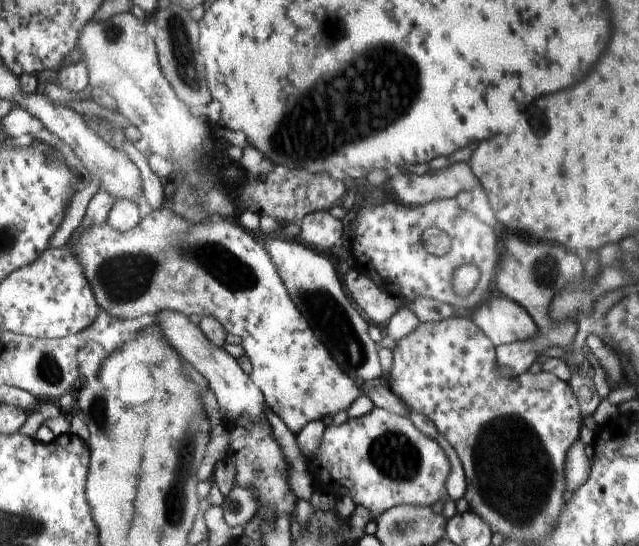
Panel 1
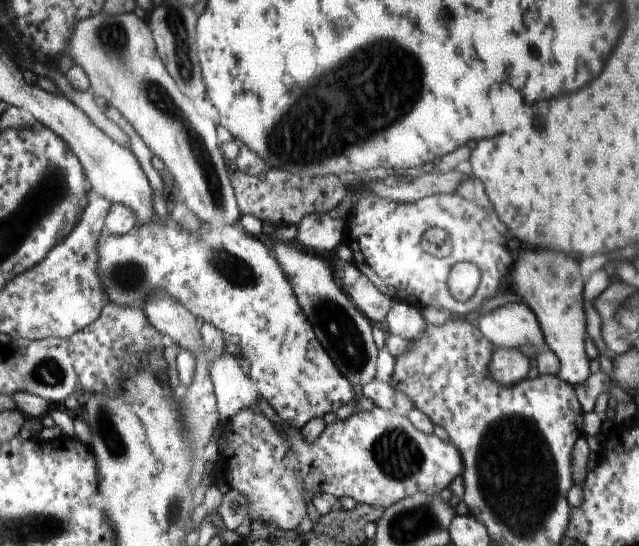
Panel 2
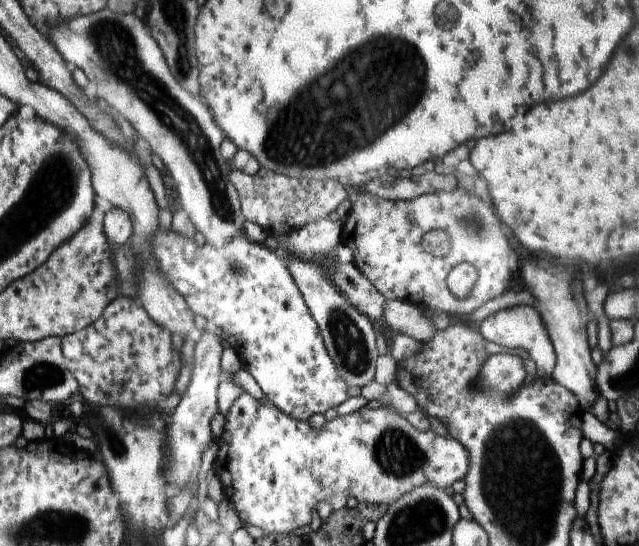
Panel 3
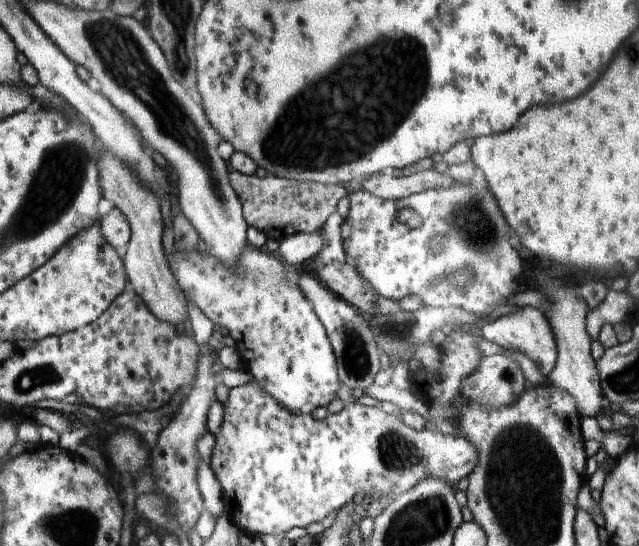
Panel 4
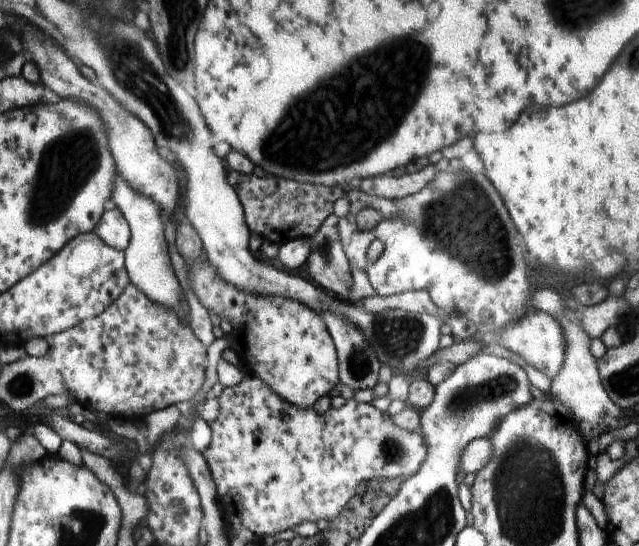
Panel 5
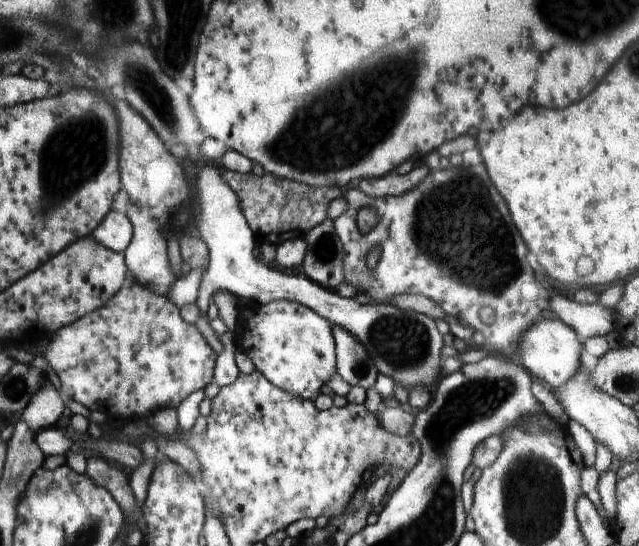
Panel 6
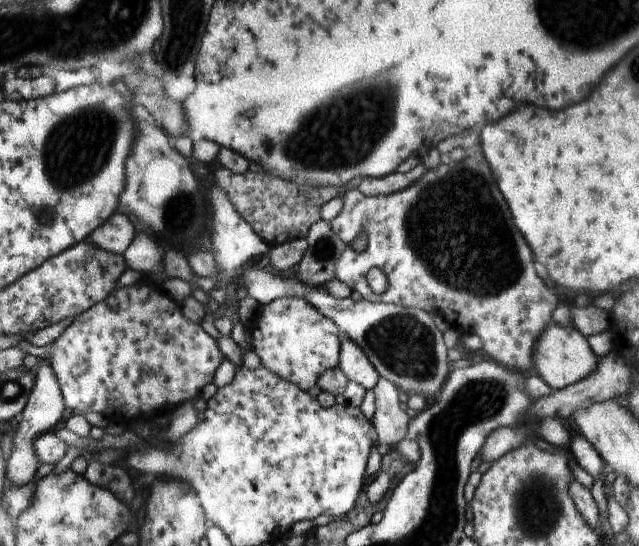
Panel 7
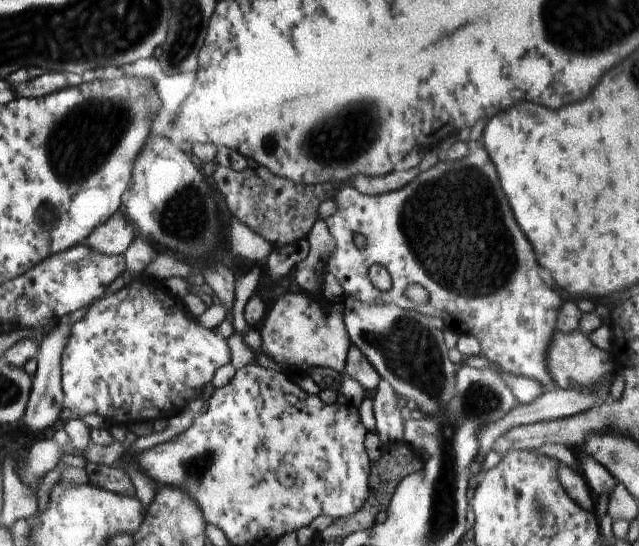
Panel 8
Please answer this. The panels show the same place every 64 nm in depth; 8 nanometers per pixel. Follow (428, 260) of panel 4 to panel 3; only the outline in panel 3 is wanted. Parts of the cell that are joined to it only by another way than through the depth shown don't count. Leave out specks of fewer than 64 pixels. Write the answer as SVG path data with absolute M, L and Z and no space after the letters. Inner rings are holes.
M459 187L452 192L429 192L410 200L380 199L368 193L353 194L352 210L344 219L341 243L352 250L355 267L382 294L385 301L402 300L412 305L422 306L423 310L433 309L444 313L471 315L478 308L498 298L508 289L512 274L520 268L518 256L510 247L510 242L500 229L501 220L491 201L484 202L477 195L468 194ZM440 230L448 234L450 250L446 256L433 256L422 247L424 234ZM467 262L478 270L478 280L468 298L456 298L447 285L447 276L454 265Z

